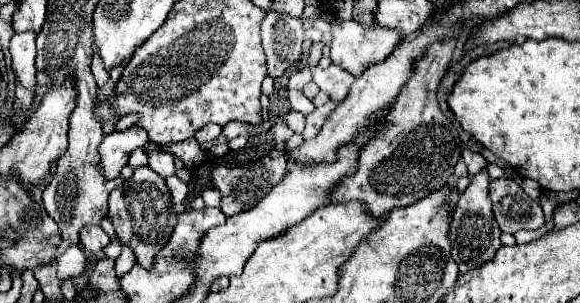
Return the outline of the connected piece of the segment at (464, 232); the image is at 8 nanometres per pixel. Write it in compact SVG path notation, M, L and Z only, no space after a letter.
M487 172L471 176L471 186L467 186L467 190L461 194L459 204L453 210L453 226L449 230L449 242L451 242L451 256L457 262L461 274L493 260L495 252L501 248L501 240L499 240L501 230L493 218L487 190L489 190Z

